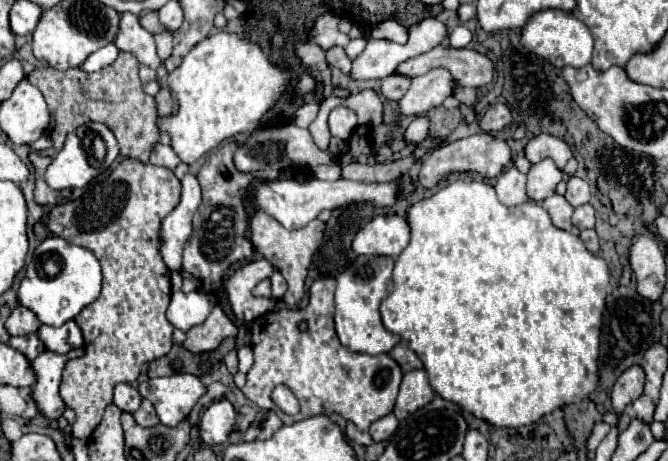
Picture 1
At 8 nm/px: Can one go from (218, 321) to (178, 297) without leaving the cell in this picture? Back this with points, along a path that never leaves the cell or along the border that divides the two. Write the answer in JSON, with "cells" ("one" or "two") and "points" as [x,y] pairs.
{"cells":"two","points":[[185,333],[193,328],[193,326],[203,324],[216,302]]}

